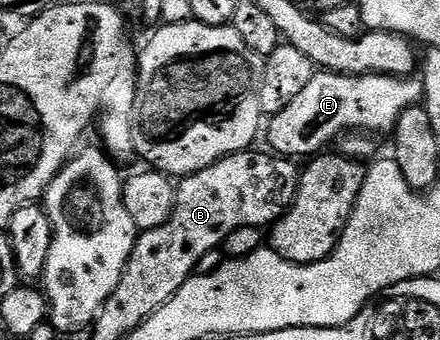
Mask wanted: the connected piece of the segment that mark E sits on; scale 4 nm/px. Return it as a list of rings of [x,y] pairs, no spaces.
[[[319,71],[300,90],[300,95],[288,102],[280,114],[269,121],[270,144],[282,158],[313,158],[343,134],[393,133],[401,115],[410,107],[421,105],[424,84],[410,76],[343,76],[341,72]]]

